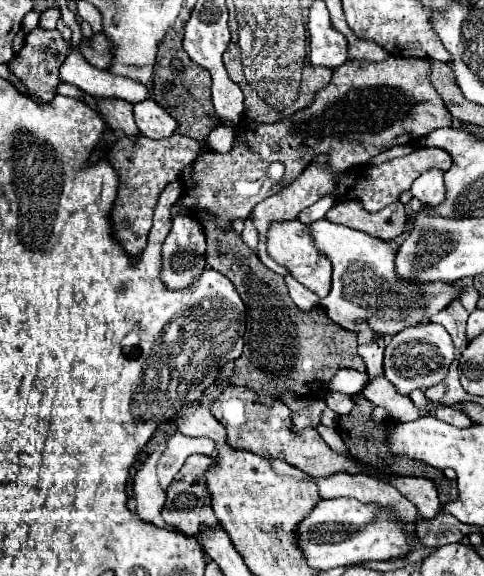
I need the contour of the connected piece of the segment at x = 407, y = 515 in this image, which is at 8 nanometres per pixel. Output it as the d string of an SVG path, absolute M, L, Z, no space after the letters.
M336 473L328 479L316 479L316 483L320 487L320 497L324 499L354 497L362 503L378 503L406 523L418 515L416 507L394 485L382 479L374 479L368 475Z

